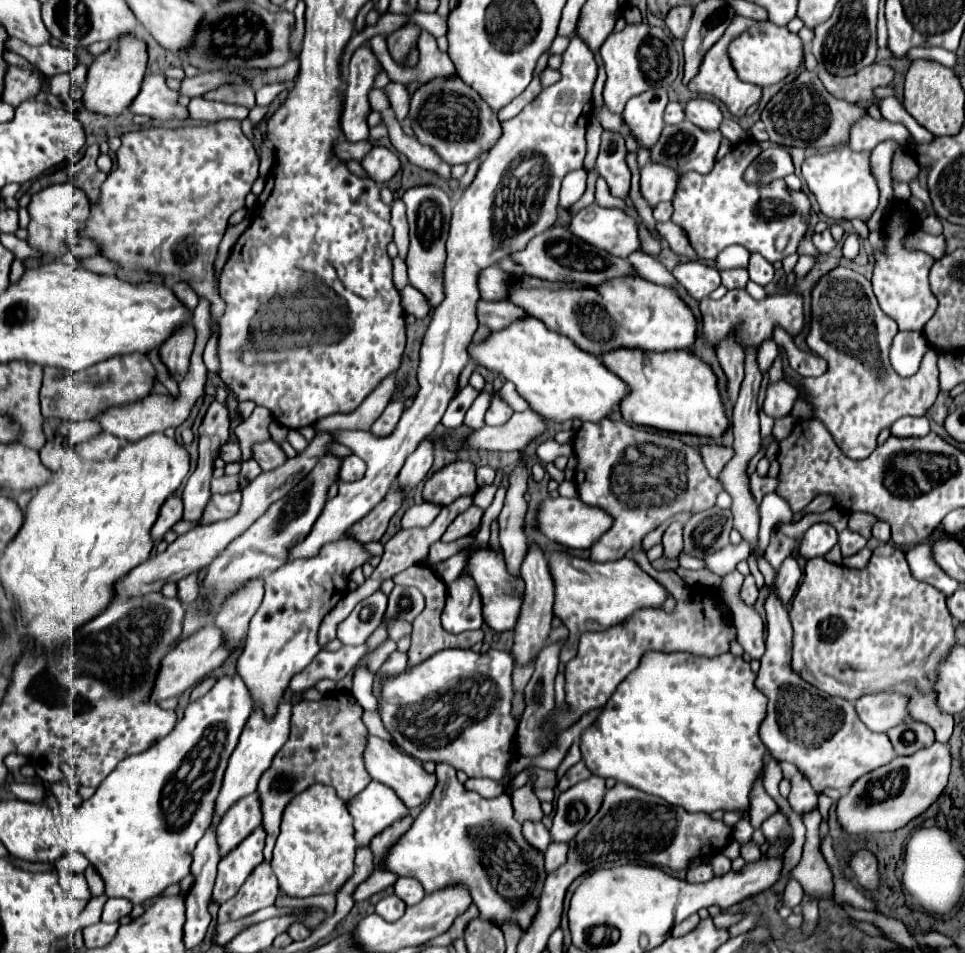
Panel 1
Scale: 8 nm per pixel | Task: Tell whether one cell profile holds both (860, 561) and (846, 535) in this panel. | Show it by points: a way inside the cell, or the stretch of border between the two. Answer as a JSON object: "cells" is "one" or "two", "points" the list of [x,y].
{"cells":"two","points":[[843,558],[855,555],[856,553],[859,553],[864,547],[867,547]]}

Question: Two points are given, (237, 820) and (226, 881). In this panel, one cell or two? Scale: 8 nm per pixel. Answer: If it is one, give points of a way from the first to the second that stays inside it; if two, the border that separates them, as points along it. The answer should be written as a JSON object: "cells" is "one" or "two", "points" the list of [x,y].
{"cells":"two","points":[[221,860],[236,849],[241,842],[244,842],[245,838],[249,837],[254,829],[261,826]]}

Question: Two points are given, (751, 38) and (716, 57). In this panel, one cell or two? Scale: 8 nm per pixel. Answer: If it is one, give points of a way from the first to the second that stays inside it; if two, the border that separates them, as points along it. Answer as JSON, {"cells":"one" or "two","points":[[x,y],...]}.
{"cells":"two","points":[[755,22],[754,25],[749,26],[749,29],[746,29],[742,34],[737,34],[737,37],[729,42],[727,52],[734,70]]}

